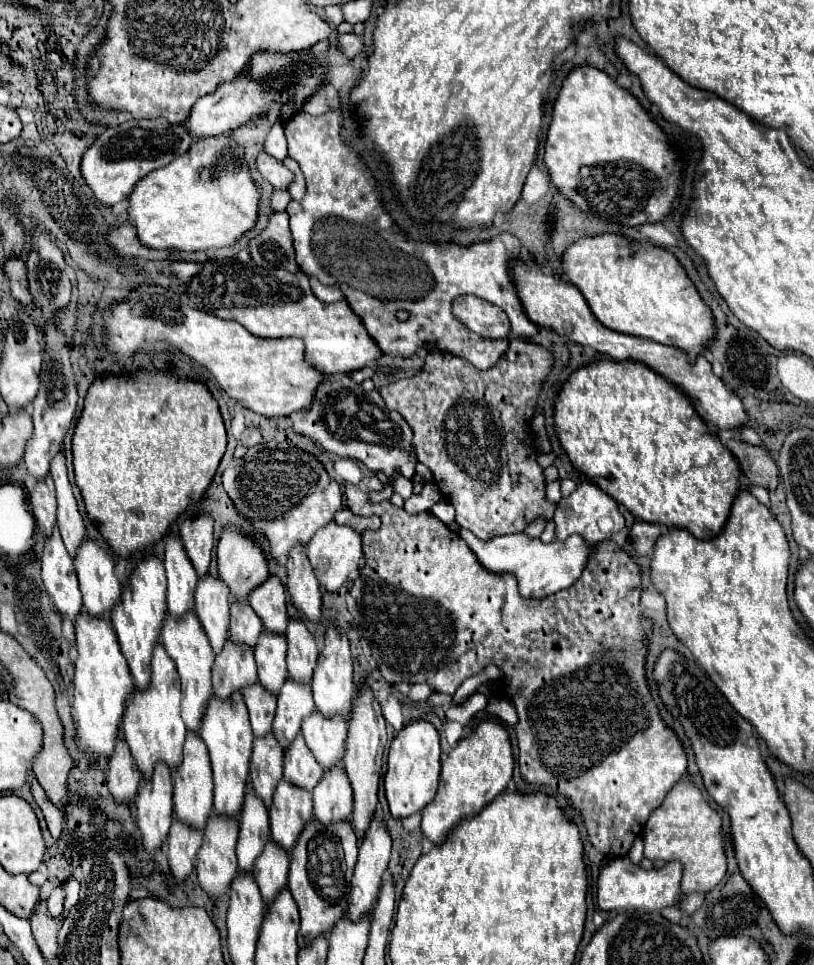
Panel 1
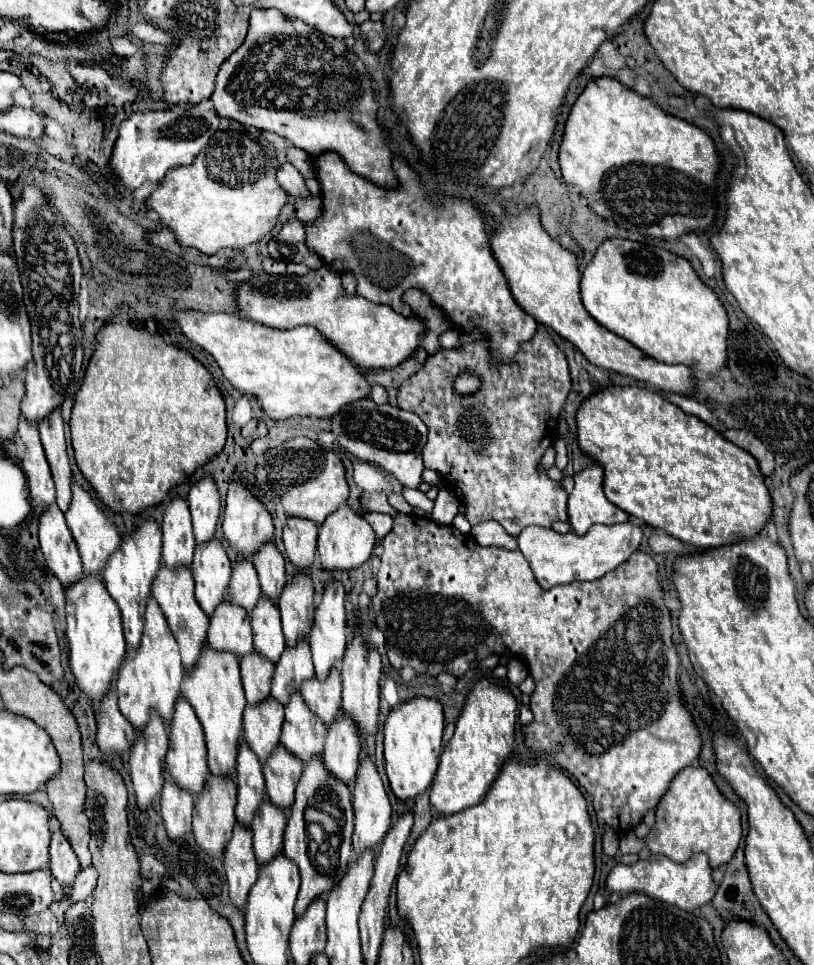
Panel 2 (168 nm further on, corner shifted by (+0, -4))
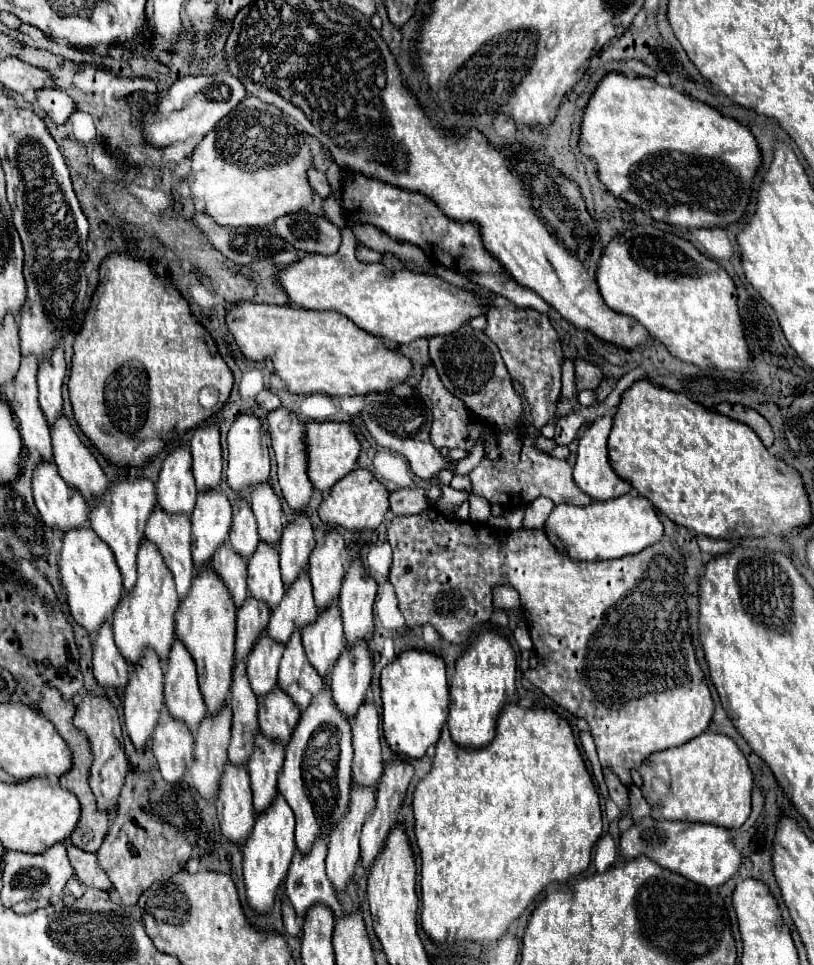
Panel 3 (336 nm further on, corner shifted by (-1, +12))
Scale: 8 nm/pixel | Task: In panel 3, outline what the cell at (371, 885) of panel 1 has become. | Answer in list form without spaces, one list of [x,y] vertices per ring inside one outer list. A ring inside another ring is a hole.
[[[364,700],[364,706],[352,718],[352,778],[372,788],[378,786],[382,776],[378,722],[378,710],[372,700]]]

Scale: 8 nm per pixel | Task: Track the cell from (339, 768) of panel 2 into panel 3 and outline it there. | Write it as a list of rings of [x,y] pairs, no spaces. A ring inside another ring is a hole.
[[[344,648],[344,654],[340,654],[340,660],[336,660],[336,668],[332,668],[332,672],[330,672],[330,688],[334,692],[334,700],[344,716],[354,718],[360,704],[366,700],[368,690],[370,690],[372,668],[374,668],[374,662],[372,662],[370,648],[356,648],[356,652],[348,652],[348,648]]]

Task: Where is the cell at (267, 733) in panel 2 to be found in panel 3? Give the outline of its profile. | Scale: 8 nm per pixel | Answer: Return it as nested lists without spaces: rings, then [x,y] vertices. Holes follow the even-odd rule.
[[[264,632],[264,636],[260,636],[260,644],[252,648],[252,656],[248,656],[246,664],[248,664],[248,678],[256,696],[264,696],[276,686],[282,652],[284,646],[272,640],[268,632]]]

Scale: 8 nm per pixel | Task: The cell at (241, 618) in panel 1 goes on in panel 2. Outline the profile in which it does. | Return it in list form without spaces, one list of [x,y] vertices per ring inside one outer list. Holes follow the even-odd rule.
[[[241,560],[237,562],[237,566],[233,568],[233,576],[231,576],[231,584],[229,584],[229,596],[227,596],[233,604],[241,606],[249,616],[255,608],[255,604],[261,598],[261,588],[259,588],[259,580],[257,580],[257,572],[251,564],[251,560]]]

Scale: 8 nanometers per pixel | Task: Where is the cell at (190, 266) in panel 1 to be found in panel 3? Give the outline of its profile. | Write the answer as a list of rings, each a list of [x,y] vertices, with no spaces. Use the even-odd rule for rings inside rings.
[[[282,251],[279,252],[278,254],[275,254],[274,256],[271,257],[272,262],[274,264],[278,264],[279,266],[283,265],[289,265],[292,264],[298,260],[300,260],[301,254],[296,251]]]

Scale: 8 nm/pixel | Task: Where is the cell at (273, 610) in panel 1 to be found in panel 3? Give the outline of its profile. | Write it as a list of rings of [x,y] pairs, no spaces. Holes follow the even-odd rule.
[[[270,482],[256,484],[250,492],[250,504],[258,522],[258,534],[260,540],[272,544],[278,548],[280,536],[282,536],[282,502],[276,496]]]

